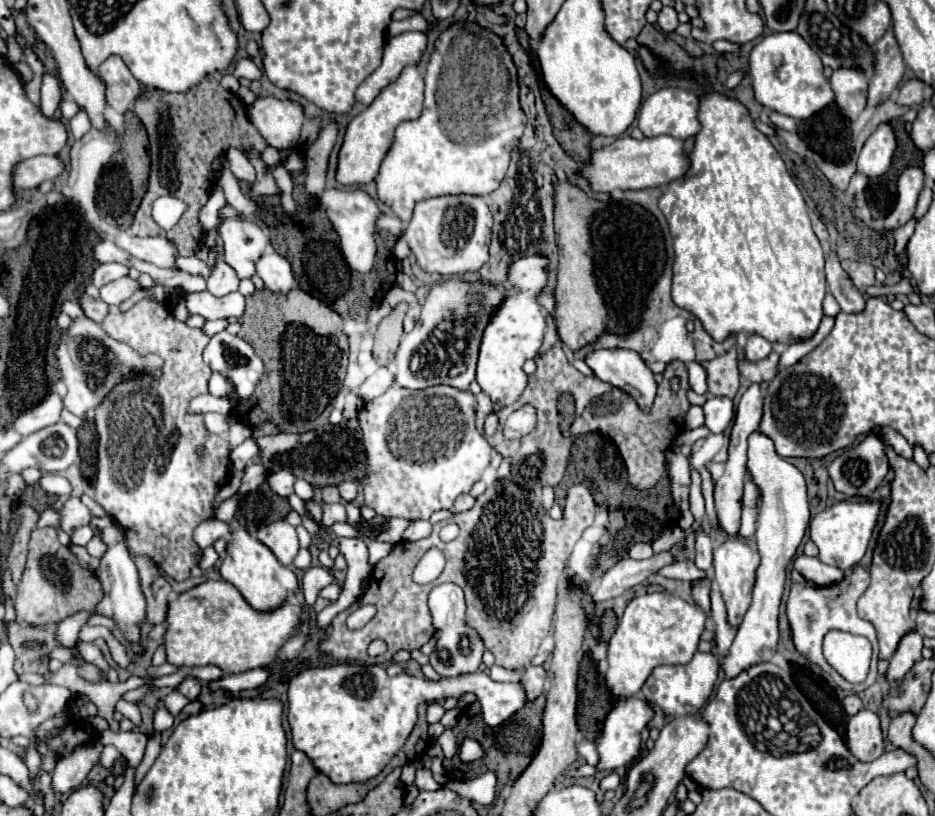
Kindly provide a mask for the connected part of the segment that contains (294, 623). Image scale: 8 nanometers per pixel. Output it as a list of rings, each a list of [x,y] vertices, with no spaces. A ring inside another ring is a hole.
[[[208,580],[188,592],[182,592],[172,604],[168,604],[168,632],[164,636],[164,646],[166,646],[166,656],[168,662],[174,666],[208,666],[214,664],[222,668],[224,674],[240,674],[246,670],[254,668],[264,668],[272,664],[278,656],[278,650],[296,634],[302,632],[304,628],[304,608],[284,602],[282,606],[270,610],[270,612],[260,612],[254,610],[244,596],[226,580]],[[210,610],[222,610],[224,618],[214,622],[210,616]]]

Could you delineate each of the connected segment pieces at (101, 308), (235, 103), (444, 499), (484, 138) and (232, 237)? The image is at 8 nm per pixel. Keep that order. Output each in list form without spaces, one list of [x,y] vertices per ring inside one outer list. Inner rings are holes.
[[[84,292],[84,294],[78,294],[78,304],[80,304],[82,312],[84,312],[90,320],[96,320],[98,324],[102,322],[102,318],[104,318],[106,312],[108,312],[108,308],[106,308],[106,304],[104,304],[102,300],[96,300],[96,298],[88,296],[86,292]]]
[[[206,76],[196,88],[190,88],[188,92],[180,92],[180,94],[156,90],[156,88],[144,88],[144,92],[138,96],[134,104],[134,112],[138,114],[138,118],[142,120],[150,136],[152,170],[150,170],[148,192],[144,194],[134,214],[130,232],[134,236],[164,236],[174,244],[184,246],[184,256],[192,256],[194,248],[202,244],[196,212],[206,204],[216,184],[216,178],[210,172],[212,158],[224,156],[226,148],[230,146],[238,150],[252,146],[262,154],[266,148],[266,142],[260,136],[260,132],[250,124],[244,102],[238,96],[220,90],[216,80],[210,76]],[[214,86],[218,88],[218,92],[214,92]],[[164,194],[172,194],[188,202],[186,214],[168,232],[158,228],[158,224],[152,220],[152,214],[150,214],[152,202]]]
[[[438,384],[424,390],[392,386],[382,396],[366,402],[358,414],[368,452],[364,504],[386,518],[428,520],[432,512],[450,508],[460,494],[466,494],[472,484],[482,478],[484,468],[490,464],[490,444],[476,428],[474,400],[472,392]]]
[[[456,22],[448,26],[434,42],[434,52],[426,70],[426,102],[418,120],[404,122],[396,130],[394,144],[386,154],[376,176],[378,198],[406,224],[412,218],[416,202],[446,194],[490,194],[506,176],[512,148],[520,144],[526,114],[520,108],[518,72],[504,40],[480,28],[474,22]]]
[[[224,204],[224,208],[218,212],[218,218],[218,234],[226,250],[224,260],[228,260],[228,264],[236,270],[238,278],[252,278],[256,272],[256,256],[262,256],[268,248],[266,232],[248,222],[246,216],[234,210],[230,204]]]

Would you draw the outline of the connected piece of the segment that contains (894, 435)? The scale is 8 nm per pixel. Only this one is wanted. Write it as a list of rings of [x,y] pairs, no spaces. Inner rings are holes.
[[[880,426],[878,428],[878,436],[882,436],[886,440],[886,444],[898,454],[898,456],[904,456],[904,458],[912,458],[912,448],[910,444],[904,440],[902,434],[898,434],[896,430],[888,428],[888,426]]]

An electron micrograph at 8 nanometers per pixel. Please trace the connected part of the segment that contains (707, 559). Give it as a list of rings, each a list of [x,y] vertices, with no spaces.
[[[704,532],[698,534],[698,538],[696,538],[696,560],[694,560],[694,564],[704,572],[708,572],[712,568],[712,542]]]

